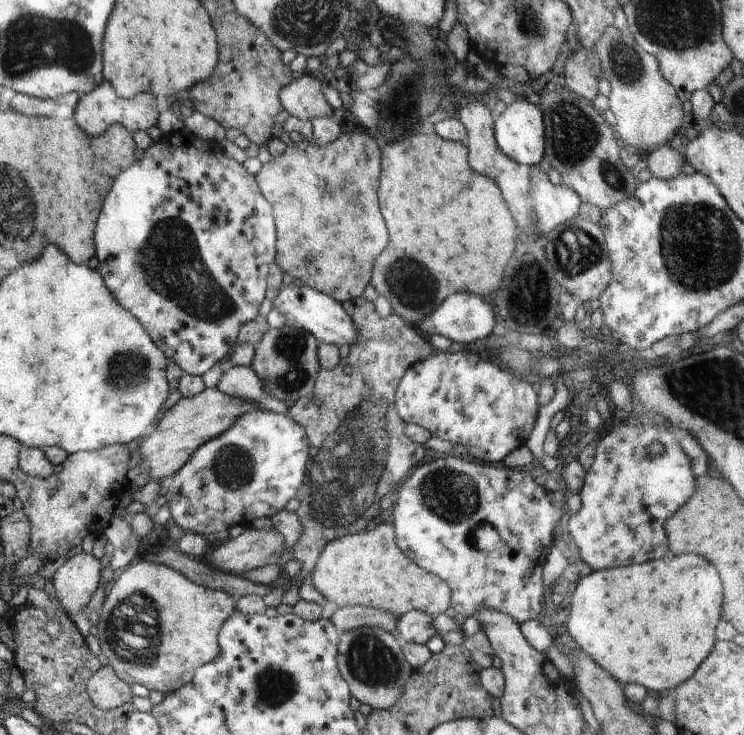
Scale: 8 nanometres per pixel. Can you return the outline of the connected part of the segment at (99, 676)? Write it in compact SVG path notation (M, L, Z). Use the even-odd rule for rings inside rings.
M110 666L97 671L87 683L88 696L94 706L101 710L111 710L134 702L131 685L123 682Z

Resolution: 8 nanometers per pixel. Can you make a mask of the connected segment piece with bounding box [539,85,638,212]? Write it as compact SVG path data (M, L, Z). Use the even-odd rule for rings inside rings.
M565 85L559 96L562 96L559 98L560 105L539 106L546 126L542 158L545 168L556 170L562 178L562 186L576 192L581 202L599 208L600 212L606 212L608 208L634 197L638 180L621 160L621 149L614 137L614 129L602 114L596 112L592 102L574 96Z

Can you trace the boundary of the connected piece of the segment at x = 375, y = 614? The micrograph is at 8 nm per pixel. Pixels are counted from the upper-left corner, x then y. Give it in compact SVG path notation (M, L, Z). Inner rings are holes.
M353 605L338 608L328 620L342 633L364 626L374 626L395 633L396 618L393 613L381 609Z

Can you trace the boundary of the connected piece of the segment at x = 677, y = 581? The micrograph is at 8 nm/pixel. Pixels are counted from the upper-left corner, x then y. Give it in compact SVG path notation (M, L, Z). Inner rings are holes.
M682 554L682 556L676 556L672 560L652 560L652 562L644 562L644 564L630 564L630 566L592 571L590 576L586 576L586 578L577 582L572 597L564 606L563 621L568 633L578 643L580 649L609 676L620 682L620 685L624 686L636 682L636 684L640 684L644 688L652 690L652 692L668 690L672 693L672 688L676 688L688 678L691 678L696 672L696 668L704 662L704 658L712 652L712 646L716 642L714 640L714 630L716 630L716 624L720 622L720 610L722 610L720 606L722 606L722 582L720 582L720 576L718 576L716 568L700 556Z

